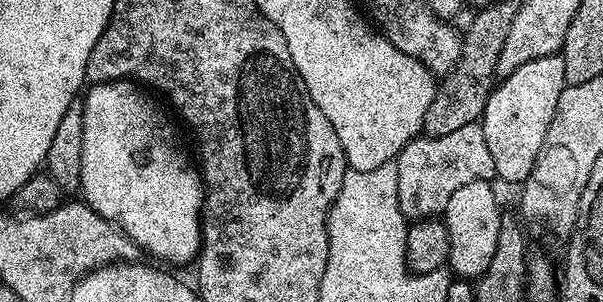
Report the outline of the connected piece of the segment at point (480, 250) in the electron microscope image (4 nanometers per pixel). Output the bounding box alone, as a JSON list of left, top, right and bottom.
[445,180,499,278]

